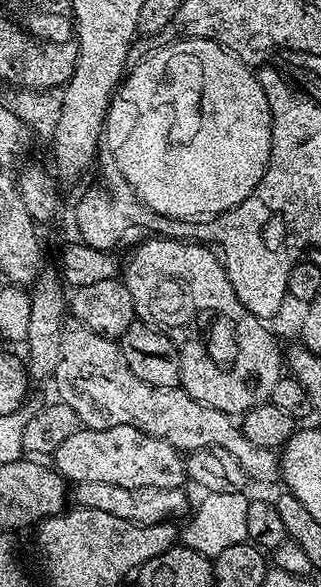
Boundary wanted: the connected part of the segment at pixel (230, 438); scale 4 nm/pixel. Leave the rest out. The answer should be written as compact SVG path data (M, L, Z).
M82 327L74 328L64 328L61 359L57 363L53 384L59 392L58 400L77 411L80 426L88 429L137 427L180 451L221 447L241 463L250 480L274 483L280 480L280 454L274 449L257 447L257 443L245 439L232 414L222 413L193 399L182 387L153 387L145 383L145 379L137 379L137 375L129 371L129 363L125 363L118 340L102 337Z

